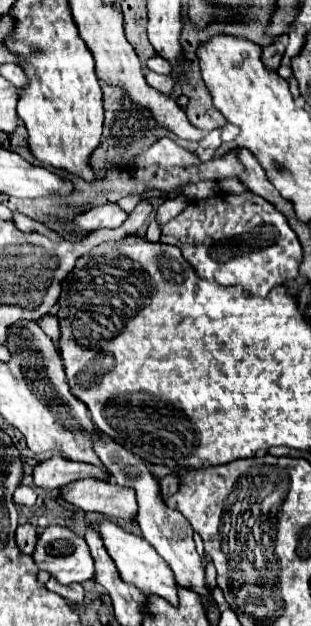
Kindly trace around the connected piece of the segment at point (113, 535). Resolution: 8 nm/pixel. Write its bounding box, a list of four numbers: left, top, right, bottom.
[94,518,180,606]

